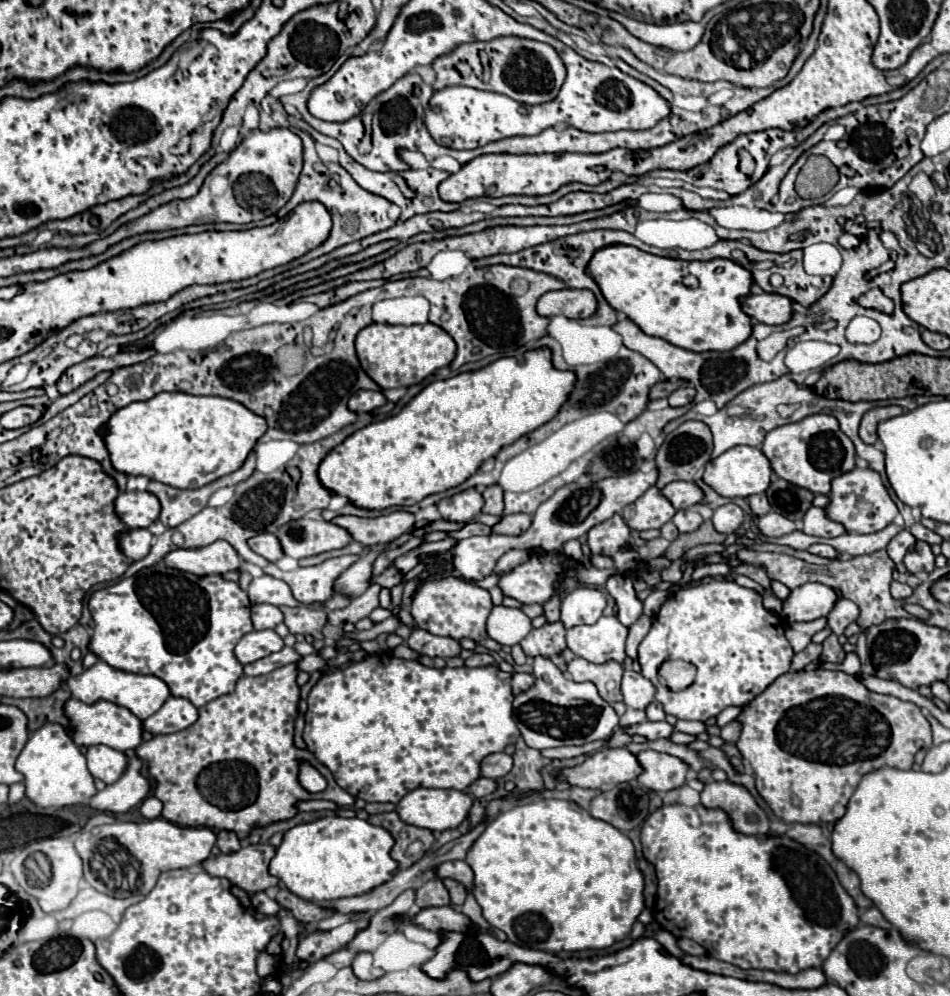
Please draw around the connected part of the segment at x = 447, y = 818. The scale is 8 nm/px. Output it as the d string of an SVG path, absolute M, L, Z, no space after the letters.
M418 787L396 805L396 811L404 823L430 831L446 831L458 827L470 807L472 797L464 791Z

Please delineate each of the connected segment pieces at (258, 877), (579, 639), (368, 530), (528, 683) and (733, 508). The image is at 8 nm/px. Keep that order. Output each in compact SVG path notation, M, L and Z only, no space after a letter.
M268 843L242 845L242 849L234 853L220 853L216 857L212 855L206 859L206 863L200 863L200 867L210 875L226 877L248 893L258 893L278 885L278 879L268 873L268 863L274 853L276 849Z
M602 615L594 625L578 625L566 629L566 645L576 657L592 663L606 663L610 659L624 663L624 643L628 627L616 615Z
M396 511L380 517L354 517L354 515L338 515L332 519L334 525L346 529L350 537L362 545L388 543L402 533L410 531L414 525L414 515L406 511Z
M514 673L514 679L512 679L512 691L514 695L520 695L522 691L530 689L534 685L534 677L528 675L528 673Z
M726 503L718 509L714 509L712 523L714 523L716 531L728 535L728 533L734 533L740 527L742 519L744 519L744 511L736 503Z

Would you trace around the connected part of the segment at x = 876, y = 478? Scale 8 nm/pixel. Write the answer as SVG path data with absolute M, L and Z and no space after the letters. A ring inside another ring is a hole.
M854 467L854 471L846 471L846 473L834 477L828 499L830 499L830 503L824 507L826 517L836 523L842 523L848 533L866 535L866 533L882 531L898 515L896 503L890 499L886 487L882 485L880 475L874 469Z

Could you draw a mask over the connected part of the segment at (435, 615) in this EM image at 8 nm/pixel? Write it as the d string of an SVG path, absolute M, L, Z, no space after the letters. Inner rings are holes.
M452 575L442 577L440 581L428 581L420 587L412 601L412 617L418 627L452 639L472 639L484 645L490 651L500 651L500 644L491 639L486 631L486 620L492 609L490 593L474 583L464 583Z

